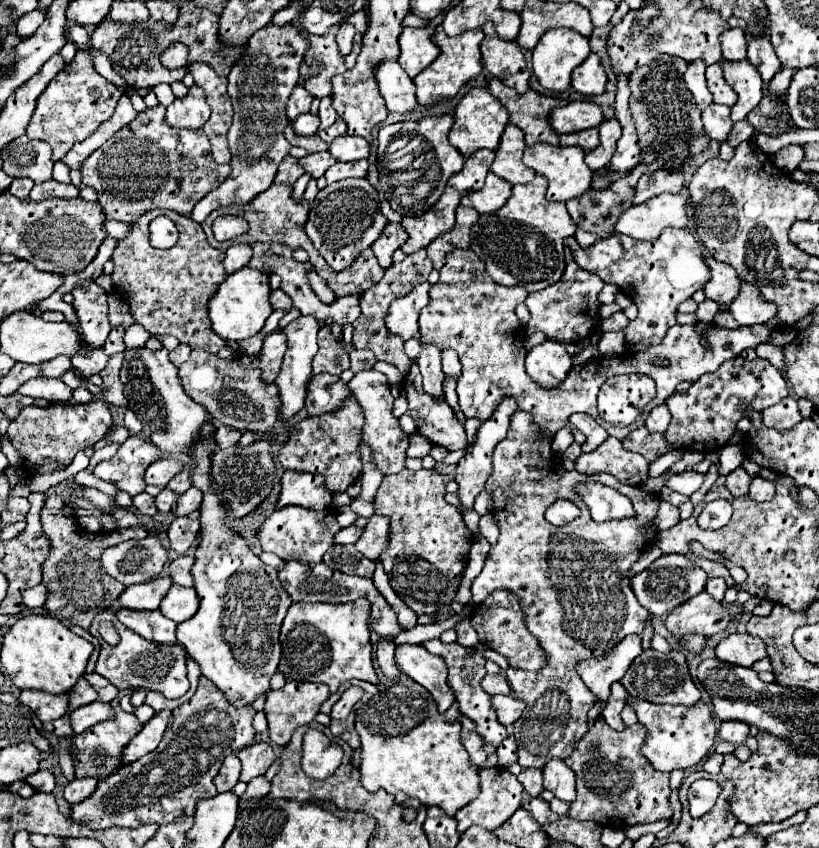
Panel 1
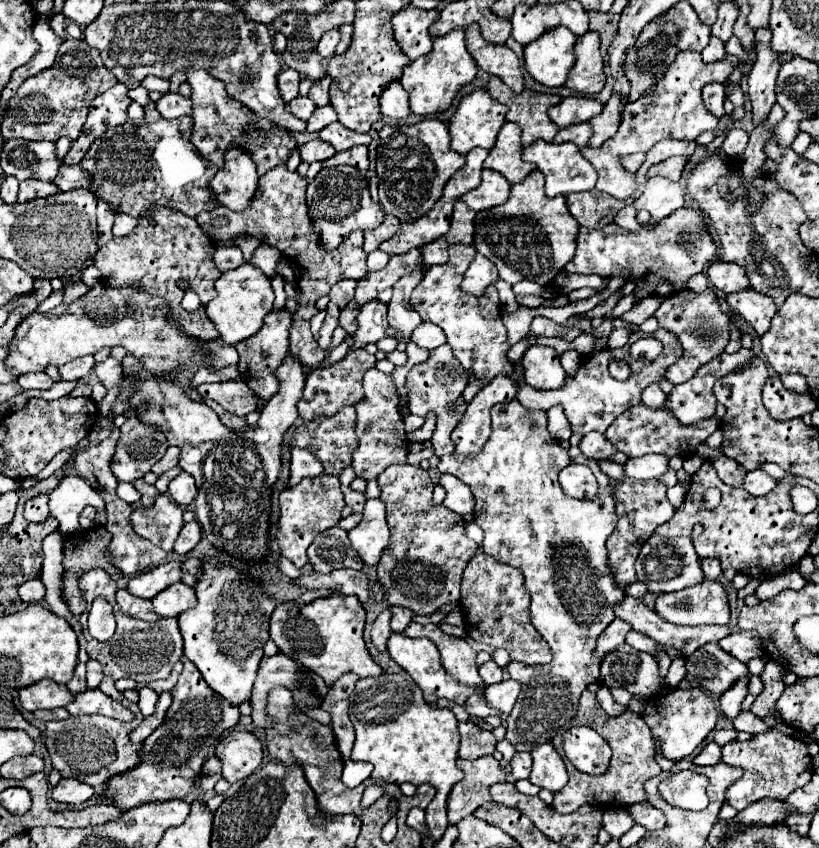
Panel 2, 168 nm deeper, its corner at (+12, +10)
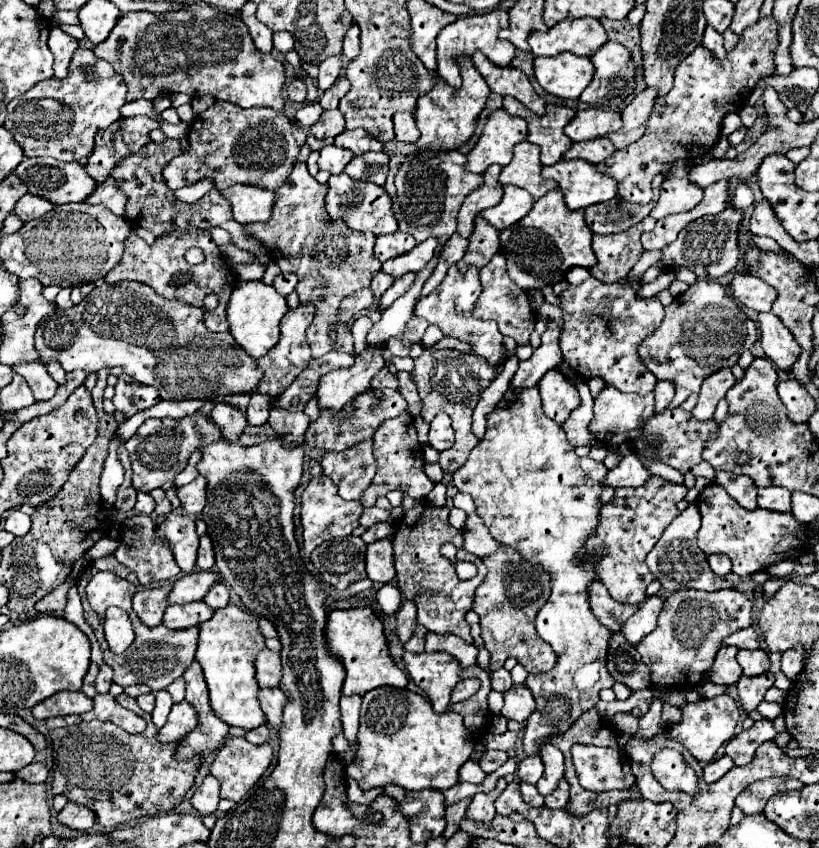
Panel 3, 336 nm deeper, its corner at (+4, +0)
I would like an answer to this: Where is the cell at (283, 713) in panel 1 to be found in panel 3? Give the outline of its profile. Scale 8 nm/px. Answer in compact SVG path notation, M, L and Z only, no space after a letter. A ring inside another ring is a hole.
M264 648L258 656L256 656L256 682L258 686L264 688L274 688L280 682L282 676L282 664L280 664L280 654L272 652L268 648Z

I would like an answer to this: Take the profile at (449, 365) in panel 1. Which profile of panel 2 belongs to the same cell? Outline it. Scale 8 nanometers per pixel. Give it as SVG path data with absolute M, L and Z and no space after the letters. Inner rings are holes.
M422 322L414 334L412 334L412 342L416 342L420 348L426 348L426 350L434 350L438 346L442 346L446 342L446 336L442 332L442 328L438 328L436 324L430 324L430 322Z

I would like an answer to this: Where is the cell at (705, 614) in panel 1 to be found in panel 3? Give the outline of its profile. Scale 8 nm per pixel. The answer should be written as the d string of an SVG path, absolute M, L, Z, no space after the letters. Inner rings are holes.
M676 590L666 598L656 630L648 634L636 648L642 656L642 662L650 668L652 686L692 690L700 686L706 670L710 670L722 640L728 634L748 626L752 626L752 602L742 592Z

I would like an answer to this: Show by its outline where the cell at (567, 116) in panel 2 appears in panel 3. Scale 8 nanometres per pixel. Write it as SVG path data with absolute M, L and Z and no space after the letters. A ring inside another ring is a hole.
M586 108L578 110L576 116L566 126L566 136L572 142L586 142L622 128L622 118L618 112L602 110L602 108Z

